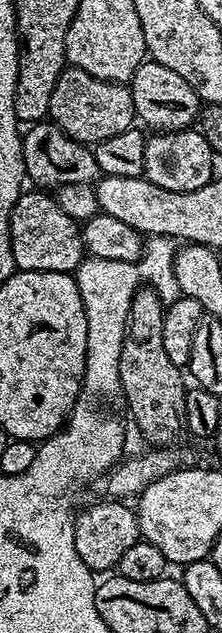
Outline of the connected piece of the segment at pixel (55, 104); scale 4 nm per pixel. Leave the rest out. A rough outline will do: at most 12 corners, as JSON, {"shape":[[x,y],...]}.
{"shape":[[73,66],[57,77],[47,113],[88,145],[137,119],[128,84]]}

